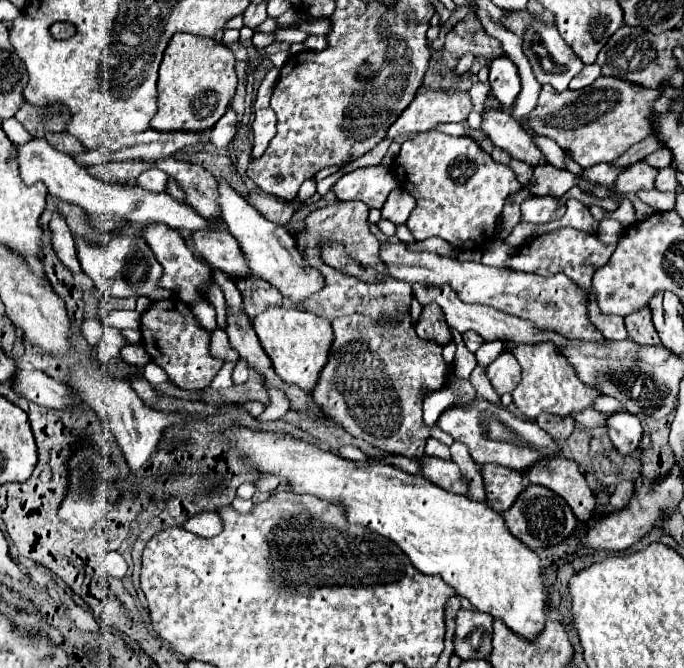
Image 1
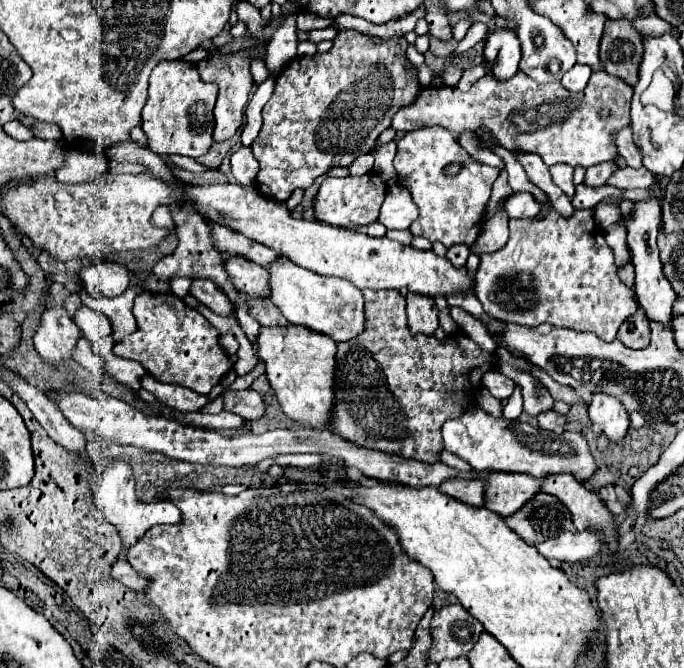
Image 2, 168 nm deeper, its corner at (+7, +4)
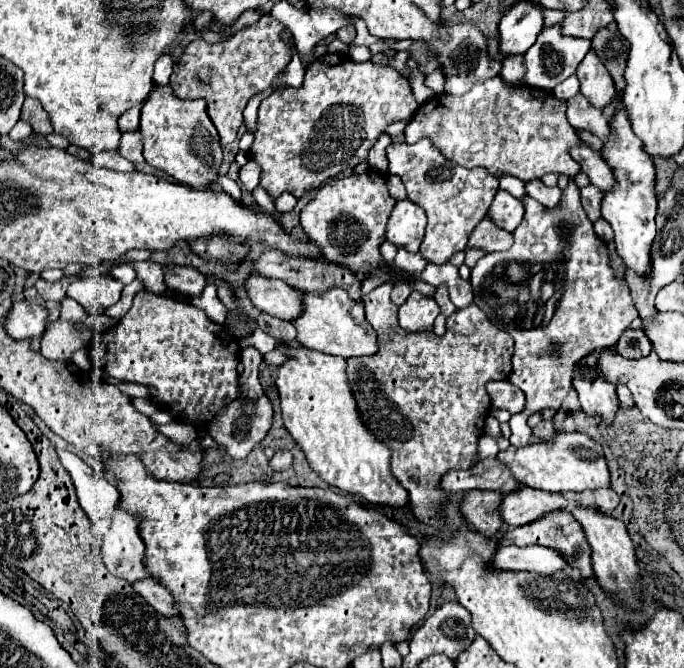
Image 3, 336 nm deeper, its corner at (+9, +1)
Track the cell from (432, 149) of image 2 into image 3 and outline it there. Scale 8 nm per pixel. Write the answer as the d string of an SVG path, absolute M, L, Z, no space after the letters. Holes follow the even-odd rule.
M422 138L416 144L392 142L386 148L386 156L390 162L390 174L400 176L408 198L424 208L428 216L420 254L434 264L446 264L454 252L460 252L468 246L470 232L486 216L494 194L498 192L498 178L486 172L486 168L468 170L460 164L450 162L446 156L442 156L430 138Z

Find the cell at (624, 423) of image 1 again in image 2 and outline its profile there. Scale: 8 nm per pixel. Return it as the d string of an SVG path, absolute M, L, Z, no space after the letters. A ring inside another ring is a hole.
M592 395L588 403L588 415L592 423L600 425L610 441L620 441L630 425L628 411L624 411L624 405L612 395Z

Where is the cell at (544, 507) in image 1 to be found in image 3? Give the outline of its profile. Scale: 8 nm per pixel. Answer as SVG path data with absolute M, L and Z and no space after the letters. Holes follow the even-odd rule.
M554 510L544 514L542 518L524 524L524 526L508 526L508 530L504 532L506 540L512 540L516 546L528 546L528 544L540 544L540 546L550 546L554 550L562 550L562 554L566 554L566 560L570 566L578 568L582 574L582 578L592 576L592 566L590 566L590 546L582 534L582 526L574 520L574 516L568 510Z

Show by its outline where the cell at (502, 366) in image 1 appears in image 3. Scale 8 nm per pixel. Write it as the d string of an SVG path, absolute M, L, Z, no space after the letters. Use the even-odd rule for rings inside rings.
M498 380L498 382L488 382L486 390L490 394L492 406L494 408L504 408L510 414L516 414L524 408L524 394L518 390L510 380Z

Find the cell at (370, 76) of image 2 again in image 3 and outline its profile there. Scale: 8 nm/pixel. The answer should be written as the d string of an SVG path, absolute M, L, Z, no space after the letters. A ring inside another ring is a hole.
M324 54L306 68L306 78L300 88L278 88L266 100L262 100L258 108L256 140L248 152L248 158L262 168L260 186L274 200L284 192L302 198L328 178L348 174L354 166L368 158L370 148L386 126L392 122L410 120L416 110L418 102L414 100L408 80L392 66L376 64L372 60L354 62L344 58L344 54Z

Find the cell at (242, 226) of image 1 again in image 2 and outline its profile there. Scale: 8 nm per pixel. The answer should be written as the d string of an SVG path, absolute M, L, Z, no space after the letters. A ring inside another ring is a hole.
M278 257L270 267L270 291L272 303L282 311L282 315L292 325L308 327L310 331L322 333L332 337L334 341L342 343L354 339L364 331L364 297L362 291L356 289L352 283L336 277L322 277L308 269L294 265L286 257Z

